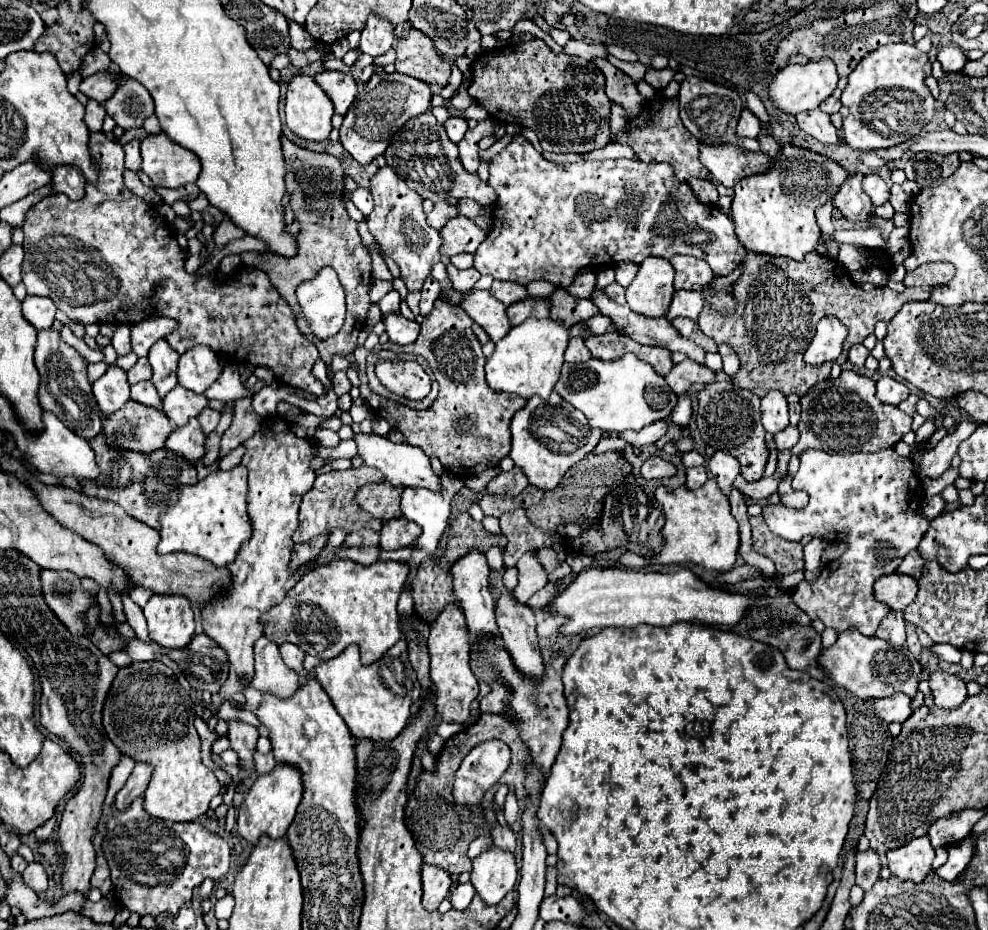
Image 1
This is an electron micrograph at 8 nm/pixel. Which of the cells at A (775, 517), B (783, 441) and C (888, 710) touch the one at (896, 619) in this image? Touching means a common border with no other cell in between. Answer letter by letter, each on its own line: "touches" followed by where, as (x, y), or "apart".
A: touches (881, 621)
B: apart
C: apart

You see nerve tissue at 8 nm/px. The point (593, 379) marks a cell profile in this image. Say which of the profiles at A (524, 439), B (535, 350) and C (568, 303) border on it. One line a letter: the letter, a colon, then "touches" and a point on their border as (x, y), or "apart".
A: touches (580, 411)
B: touches (559, 376)
C: apart

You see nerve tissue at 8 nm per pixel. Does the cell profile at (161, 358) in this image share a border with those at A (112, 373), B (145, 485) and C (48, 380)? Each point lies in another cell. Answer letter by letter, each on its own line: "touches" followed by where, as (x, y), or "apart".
A: apart
B: apart
C: apart

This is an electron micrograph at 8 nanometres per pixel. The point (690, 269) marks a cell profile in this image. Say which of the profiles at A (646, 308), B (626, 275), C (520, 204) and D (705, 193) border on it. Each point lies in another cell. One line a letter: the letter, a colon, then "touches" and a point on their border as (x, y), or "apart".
A: touches (673, 275)
B: apart
C: touches (695, 257)
D: apart

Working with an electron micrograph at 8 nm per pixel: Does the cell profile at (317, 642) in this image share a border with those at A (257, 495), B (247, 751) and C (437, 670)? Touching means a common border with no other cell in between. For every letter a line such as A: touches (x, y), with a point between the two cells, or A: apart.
A: touches (275, 605)
B: apart
C: apart

